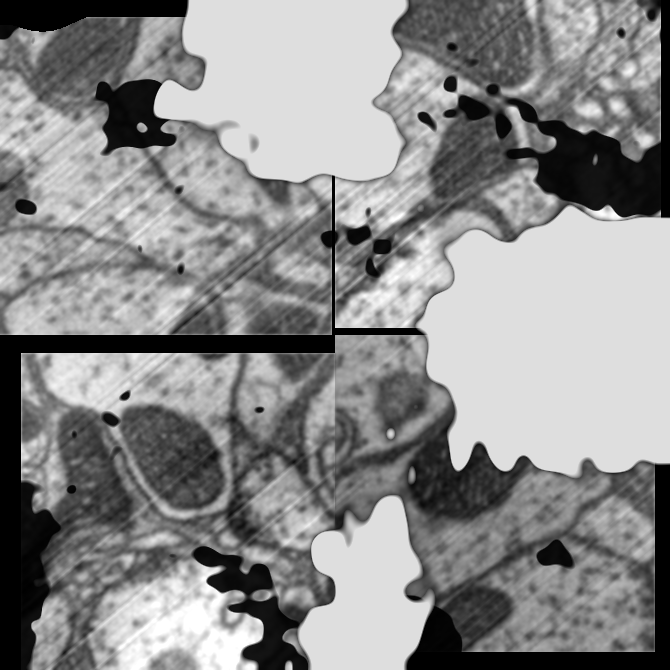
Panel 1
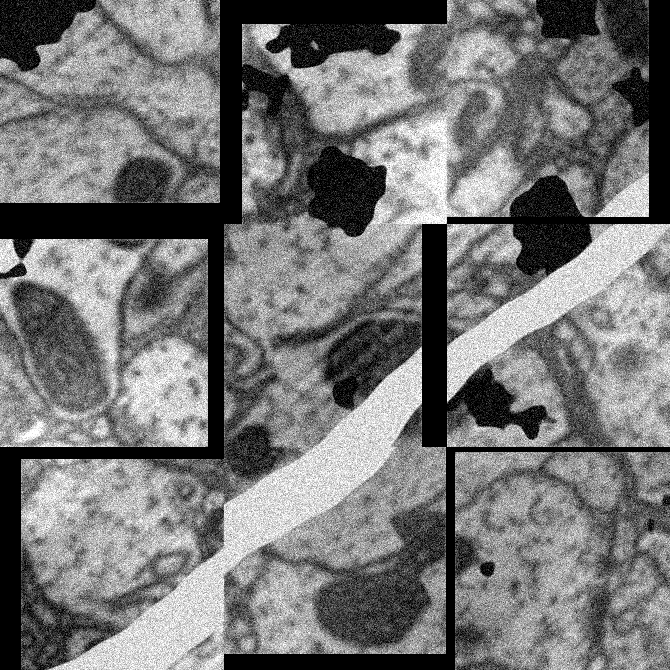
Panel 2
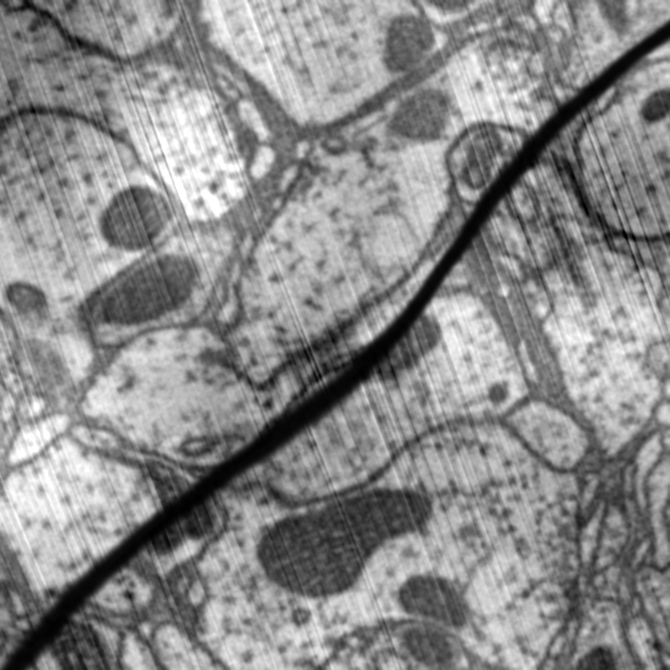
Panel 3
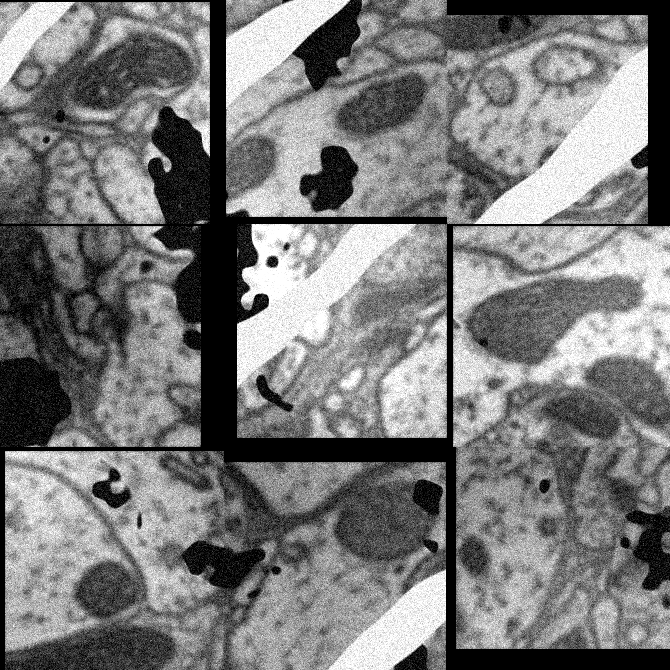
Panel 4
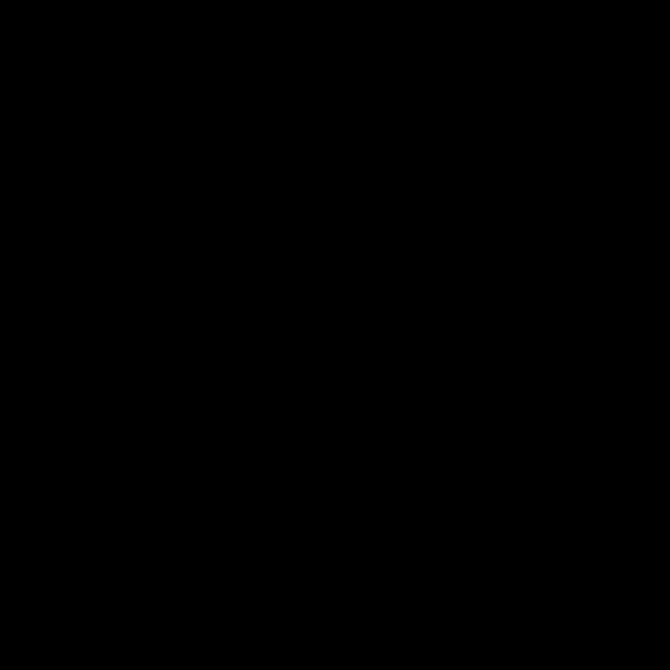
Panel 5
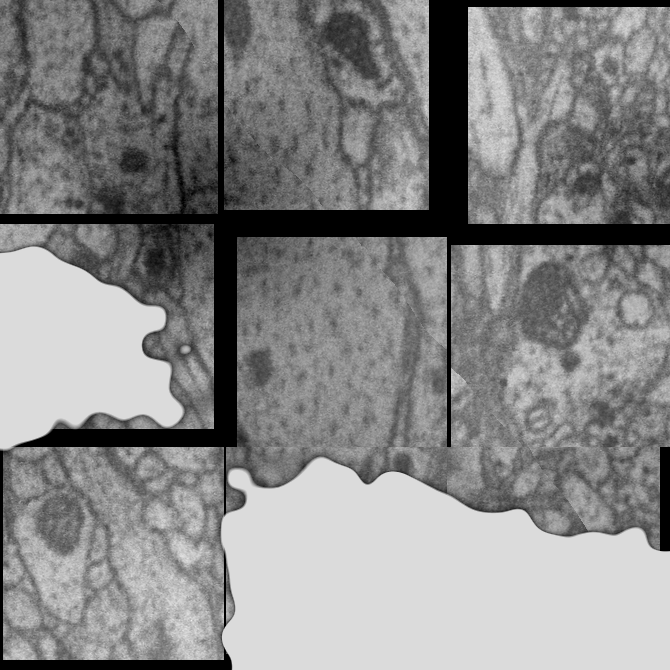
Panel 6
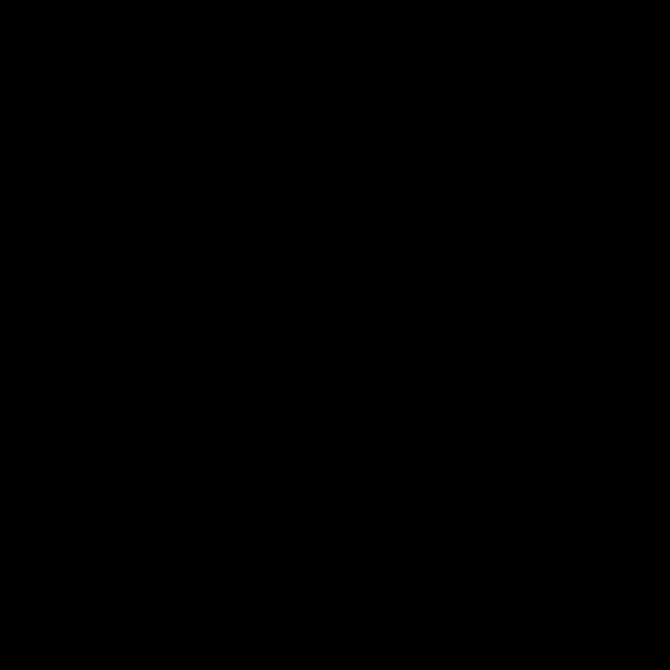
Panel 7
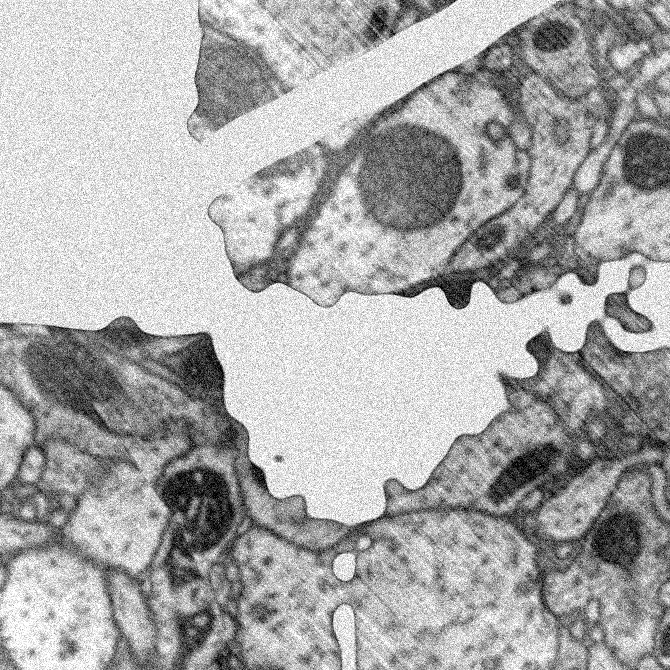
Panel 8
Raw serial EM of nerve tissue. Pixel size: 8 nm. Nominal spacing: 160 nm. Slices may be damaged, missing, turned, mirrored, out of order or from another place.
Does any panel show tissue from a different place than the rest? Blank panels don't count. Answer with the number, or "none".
6

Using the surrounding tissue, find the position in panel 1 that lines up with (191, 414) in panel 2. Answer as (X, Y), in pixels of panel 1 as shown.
(305, 512)

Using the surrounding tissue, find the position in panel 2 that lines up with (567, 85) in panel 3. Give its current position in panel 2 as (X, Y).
(570, 62)

